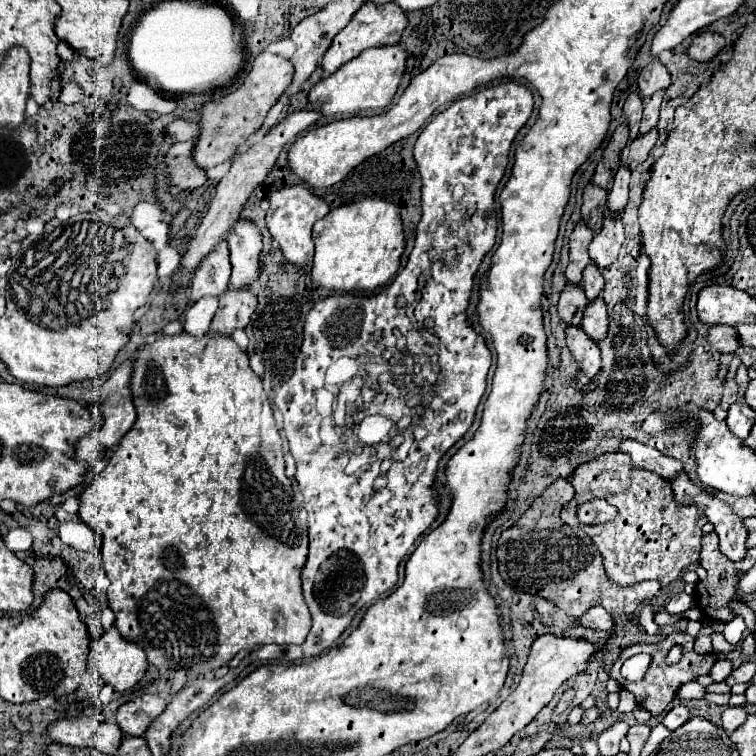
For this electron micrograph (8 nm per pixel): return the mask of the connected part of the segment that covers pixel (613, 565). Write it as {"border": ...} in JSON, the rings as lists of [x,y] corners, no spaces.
{"border":[[[603,454],[593,462],[581,464],[579,470],[573,472],[571,484],[577,494],[561,510],[563,522],[571,528],[583,526],[577,518],[577,506],[591,498],[605,498],[609,504],[619,508],[619,514],[613,520],[599,524],[597,528],[583,526],[605,558],[609,580],[619,586],[631,586],[643,580],[659,580],[661,586],[667,586],[675,582],[687,566],[699,560],[703,536],[701,526],[707,524],[707,516],[697,506],[675,502],[671,484],[655,472],[635,468],[627,454]]]}

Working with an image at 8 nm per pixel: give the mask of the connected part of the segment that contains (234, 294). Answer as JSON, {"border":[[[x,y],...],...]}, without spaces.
{"border":[[[229,288],[219,298],[219,310],[213,316],[211,332],[219,336],[231,336],[233,330],[245,328],[251,320],[251,314],[257,308],[257,298],[251,294],[251,290],[235,290]]]}

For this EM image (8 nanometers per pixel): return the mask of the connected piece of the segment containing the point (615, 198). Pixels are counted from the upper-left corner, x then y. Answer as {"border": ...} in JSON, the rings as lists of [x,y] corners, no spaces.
{"border":[[[621,166],[615,174],[613,190],[611,190],[609,200],[607,200],[607,206],[609,206],[613,216],[623,214],[623,206],[627,206],[627,202],[629,202],[629,174],[631,172],[627,166]]]}

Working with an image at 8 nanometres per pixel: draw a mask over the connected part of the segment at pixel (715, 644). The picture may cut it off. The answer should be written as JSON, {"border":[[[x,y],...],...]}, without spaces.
{"border":[[[712,633],[712,647],[714,652],[719,652],[724,655],[734,651],[735,645],[728,643],[722,634]]]}

